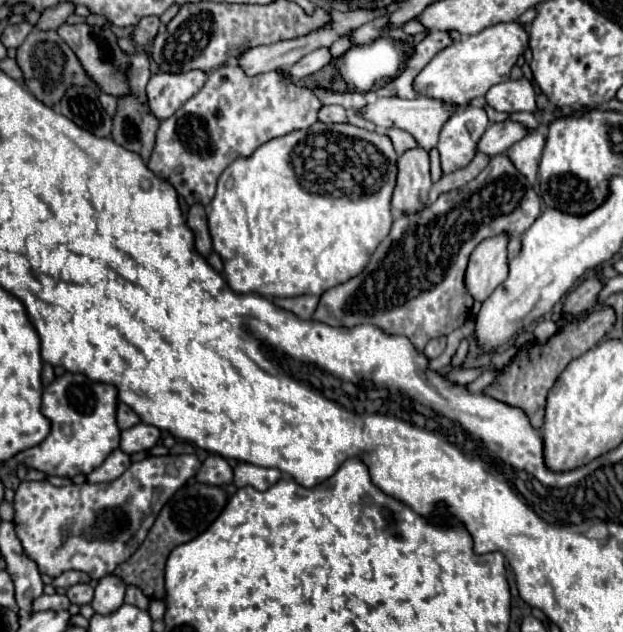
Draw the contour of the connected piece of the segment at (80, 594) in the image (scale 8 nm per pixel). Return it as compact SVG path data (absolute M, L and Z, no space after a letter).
M84 583L72 585L72 587L68 587L66 595L68 595L68 599L70 599L72 603L76 603L76 605L86 605L86 603L90 603L90 601L94 599L94 587L92 587L92 585L84 585Z

